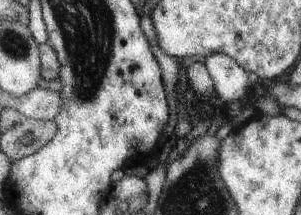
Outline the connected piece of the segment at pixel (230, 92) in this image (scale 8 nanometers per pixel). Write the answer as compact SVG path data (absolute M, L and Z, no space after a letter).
M214 52L205 57L205 66L214 82L215 93L225 102L245 97L248 72L232 56Z

